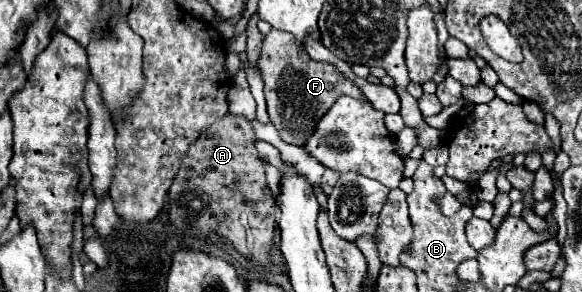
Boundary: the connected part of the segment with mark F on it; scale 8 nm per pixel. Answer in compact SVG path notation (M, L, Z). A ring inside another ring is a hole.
M272 28L270 34L266 34L258 68L264 80L270 122L280 132L280 138L292 146L306 146L310 134L314 134L318 118L322 118L322 114L326 114L326 110L330 110L330 106L340 96L366 100L366 96L358 92L358 86L354 86L354 82L348 82L334 64L312 60L304 52L304 48L294 42L294 36L290 32Z

